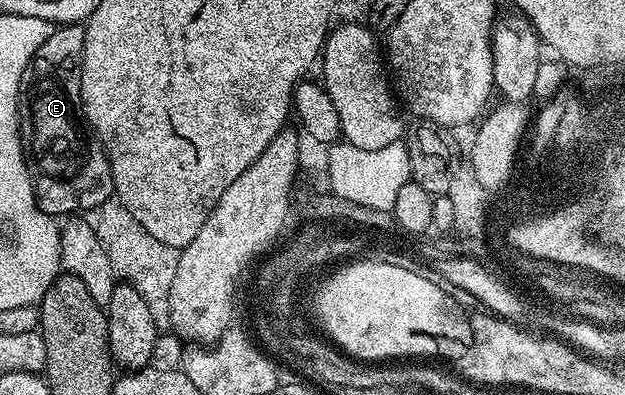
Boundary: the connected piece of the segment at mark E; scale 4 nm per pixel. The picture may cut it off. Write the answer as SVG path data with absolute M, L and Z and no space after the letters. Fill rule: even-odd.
M84 24L62 25L54 28L51 39L35 51L29 69L23 75L23 112L20 114L21 147L33 172L33 190L37 205L50 217L61 219L64 213L76 209L91 211L114 196L113 176L109 158L101 148L81 107L81 56L85 46Z

